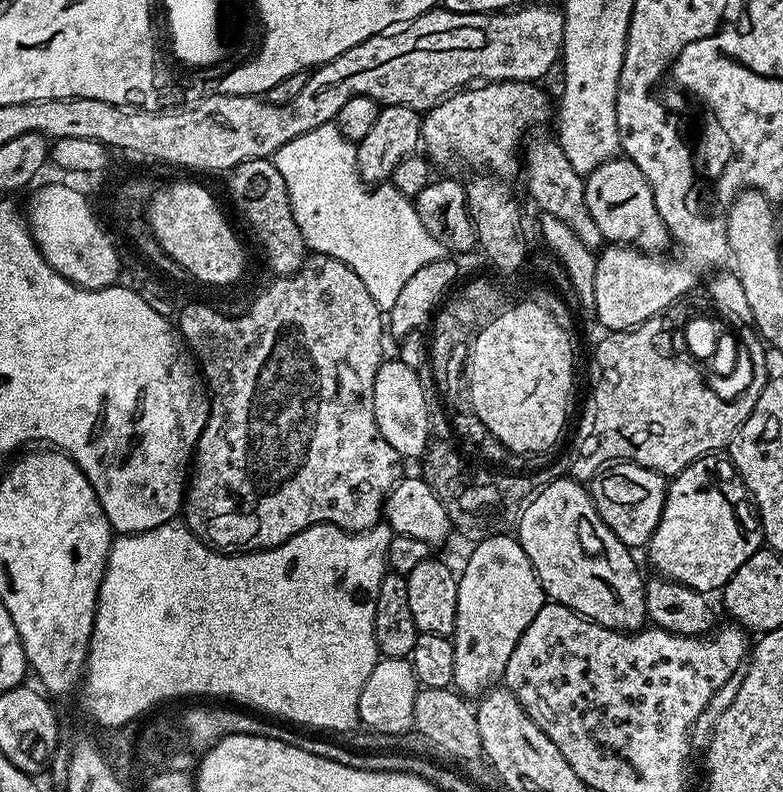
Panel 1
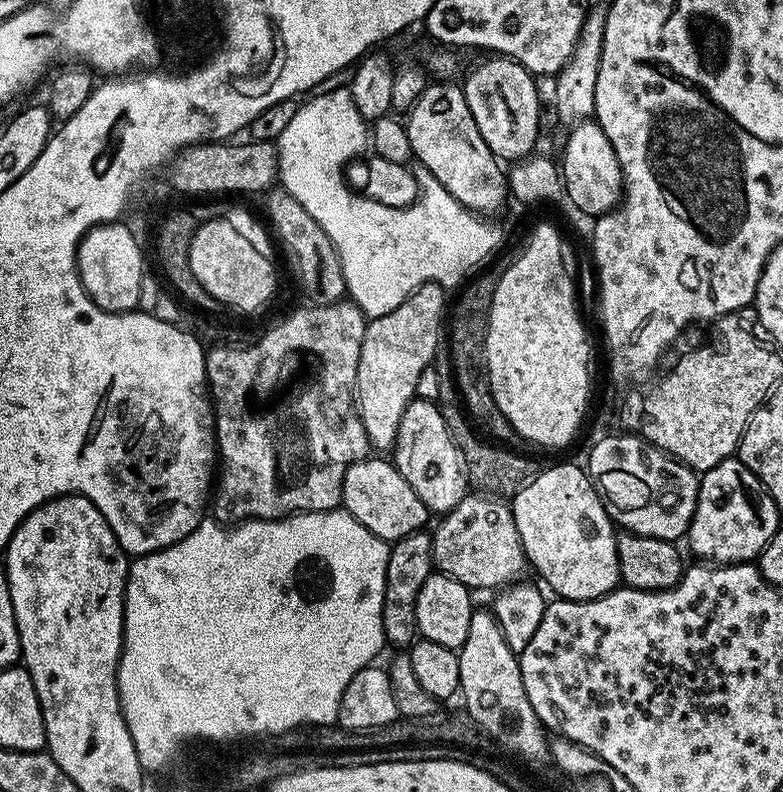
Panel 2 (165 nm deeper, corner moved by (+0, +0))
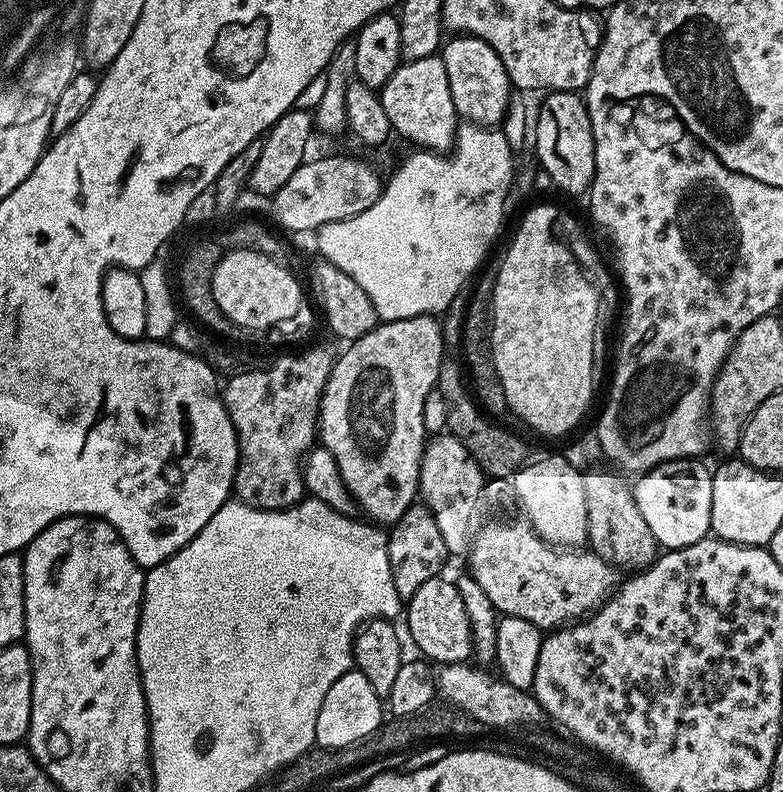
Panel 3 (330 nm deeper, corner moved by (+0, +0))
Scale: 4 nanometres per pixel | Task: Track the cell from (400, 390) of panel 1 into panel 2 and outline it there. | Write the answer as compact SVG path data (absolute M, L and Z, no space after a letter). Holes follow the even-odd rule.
M413 398L398 422L394 445L394 463L402 478L410 482L414 494L422 498L429 513L443 514L454 510L469 491L470 485L460 458L460 449L452 440L450 430L440 413L439 403Z

